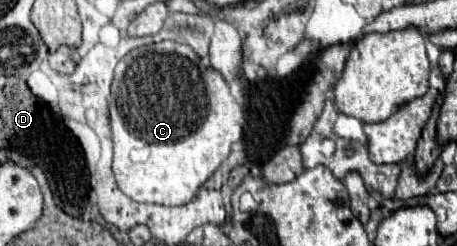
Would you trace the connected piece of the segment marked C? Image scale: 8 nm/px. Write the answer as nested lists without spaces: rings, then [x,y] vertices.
[[[160,41],[138,47],[116,65],[112,81],[110,129],[112,141],[116,143],[112,163],[116,183],[122,193],[140,203],[184,205],[196,197],[200,185],[230,155],[232,143],[242,139],[242,123],[242,107],[230,95],[228,83],[216,69],[198,67],[198,55],[190,45]]]

